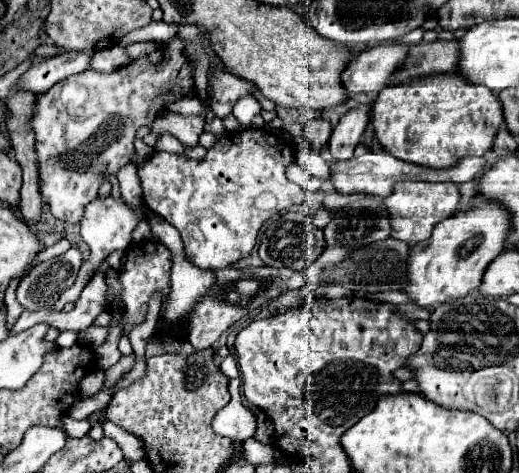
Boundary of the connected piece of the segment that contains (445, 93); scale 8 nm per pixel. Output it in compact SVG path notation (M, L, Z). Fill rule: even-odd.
M459 73L411 79L401 85L387 85L373 103L373 131L383 151L389 155L431 169L447 169L467 155L485 155L493 147L493 139L503 121L499 99L483 85L467 83Z

